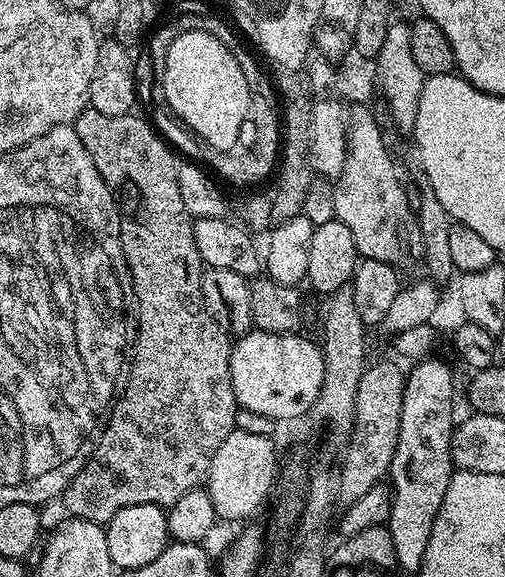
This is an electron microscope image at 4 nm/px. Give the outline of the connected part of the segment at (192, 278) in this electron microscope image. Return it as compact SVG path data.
M86 107L75 122L77 134L83 135L83 147L87 147L87 155L91 155L104 181L111 187L130 181L141 196L141 210L130 221L128 218L121 223L123 255L133 280L133 288L129 293L121 289L121 297L129 301L125 309L136 314L135 352L127 373L129 386L121 398L116 398L117 406L115 401L89 462L63 494L65 513L70 518L94 521L102 526L123 511L123 507L135 507L139 503L168 507L183 499L187 491L198 488L209 476L215 453L223 447L227 435L237 428L239 408L231 381L231 337L219 327L201 294L203 262L195 247L194 218L183 207L183 195L179 195L178 158L173 158L164 139L157 137L156 131L137 116L103 115Z

